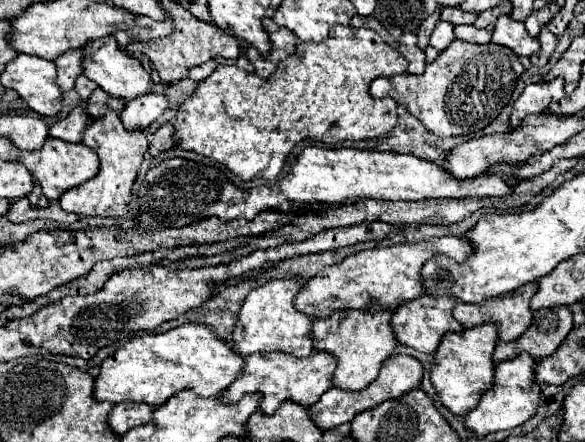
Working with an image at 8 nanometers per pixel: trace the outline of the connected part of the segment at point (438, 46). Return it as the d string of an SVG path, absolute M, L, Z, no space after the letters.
M439 22L431 34L431 42L429 46L425 48L425 54L427 54L427 62L433 62L453 40L455 40L455 32L453 32L453 24L451 22Z

